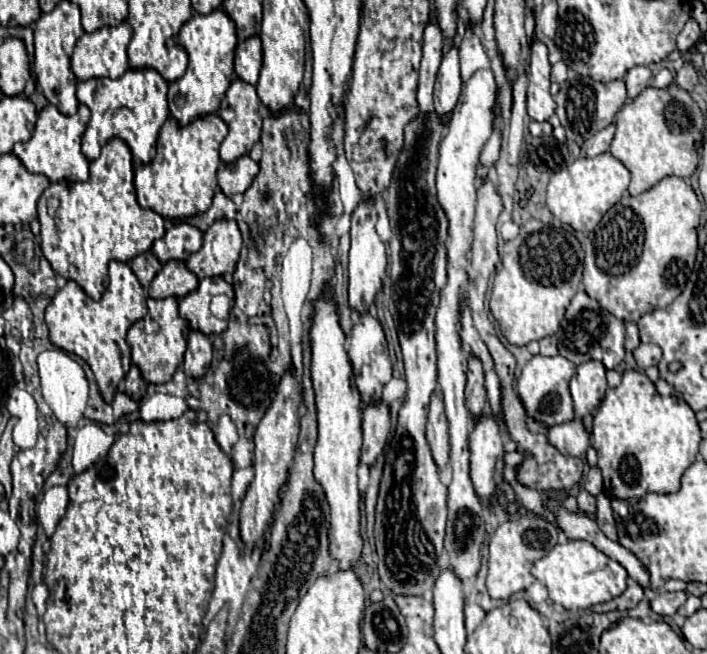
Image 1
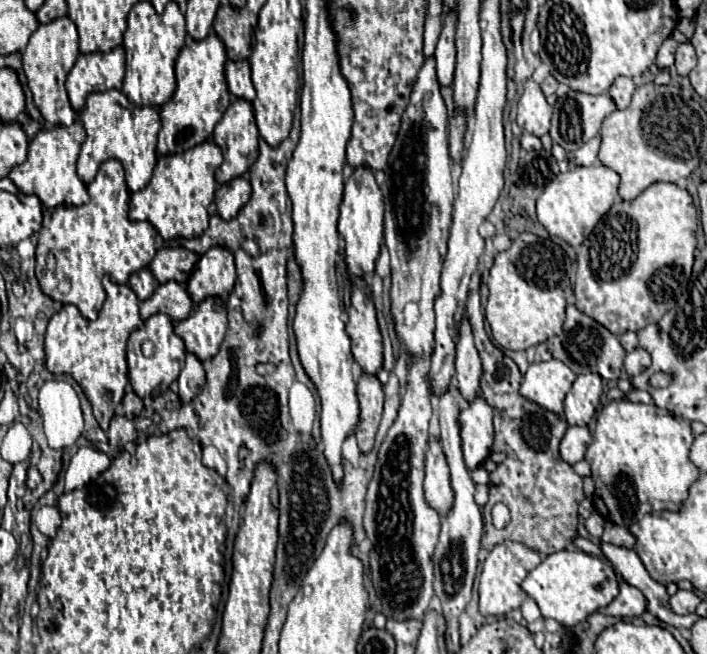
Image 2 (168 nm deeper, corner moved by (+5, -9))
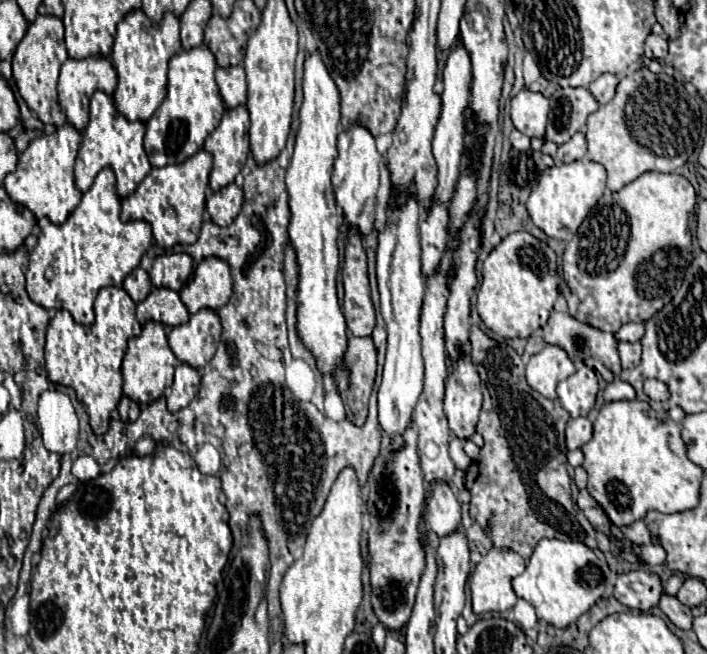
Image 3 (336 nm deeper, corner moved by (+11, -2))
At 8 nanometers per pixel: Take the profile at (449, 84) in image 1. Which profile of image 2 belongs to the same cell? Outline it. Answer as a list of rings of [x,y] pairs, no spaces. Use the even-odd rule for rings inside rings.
[[[450,11],[450,13],[444,17],[440,41],[438,41],[436,53],[434,53],[436,75],[438,75],[440,87],[452,87],[452,83],[454,83],[454,69],[456,69],[454,25],[456,25],[456,11]]]

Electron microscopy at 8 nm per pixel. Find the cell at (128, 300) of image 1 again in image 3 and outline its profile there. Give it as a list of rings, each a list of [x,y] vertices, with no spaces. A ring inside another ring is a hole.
[[[102,288],[96,298],[96,322],[90,326],[76,324],[74,318],[66,310],[58,310],[56,316],[50,320],[46,330],[46,374],[48,380],[60,386],[70,386],[76,392],[76,398],[86,406],[90,416],[90,426],[94,434],[106,434],[110,424],[110,414],[118,406],[122,398],[122,360],[126,354],[126,344],[132,336],[140,336],[142,328],[136,320],[136,304],[124,292],[124,288]]]

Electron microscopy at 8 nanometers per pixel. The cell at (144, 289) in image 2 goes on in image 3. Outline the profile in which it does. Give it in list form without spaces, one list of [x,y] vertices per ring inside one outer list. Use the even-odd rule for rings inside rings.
[[[136,268],[130,276],[126,276],[124,280],[124,290],[128,292],[128,296],[138,304],[140,300],[144,300],[144,296],[148,296],[148,292],[152,290],[152,282],[148,278],[148,274],[142,268]]]

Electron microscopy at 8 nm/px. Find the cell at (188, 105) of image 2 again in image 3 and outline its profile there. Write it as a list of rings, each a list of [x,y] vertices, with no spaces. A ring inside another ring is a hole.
[[[206,44],[188,52],[178,52],[170,58],[166,98],[154,116],[146,122],[144,134],[144,150],[154,168],[188,160],[188,156],[194,156],[202,148],[206,136],[216,130],[216,124],[220,124],[226,106],[214,82],[214,70],[216,58]]]

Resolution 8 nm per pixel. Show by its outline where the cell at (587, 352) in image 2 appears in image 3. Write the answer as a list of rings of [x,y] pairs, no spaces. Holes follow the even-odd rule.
[[[554,310],[542,328],[542,338],[548,344],[556,344],[564,348],[576,364],[580,364],[586,356],[592,356],[600,360],[614,376],[618,376],[622,370],[616,348],[618,342],[614,334],[582,324],[570,314],[562,314]]]

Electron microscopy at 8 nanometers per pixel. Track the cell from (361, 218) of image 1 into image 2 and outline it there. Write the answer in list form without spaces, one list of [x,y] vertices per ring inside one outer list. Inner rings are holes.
[[[356,169],[350,181],[344,187],[344,199],[340,205],[338,231],[346,241],[344,257],[350,277],[366,277],[374,271],[378,249],[382,245],[382,219],[384,219],[384,203],[382,193],[374,181],[374,173],[370,169]]]

